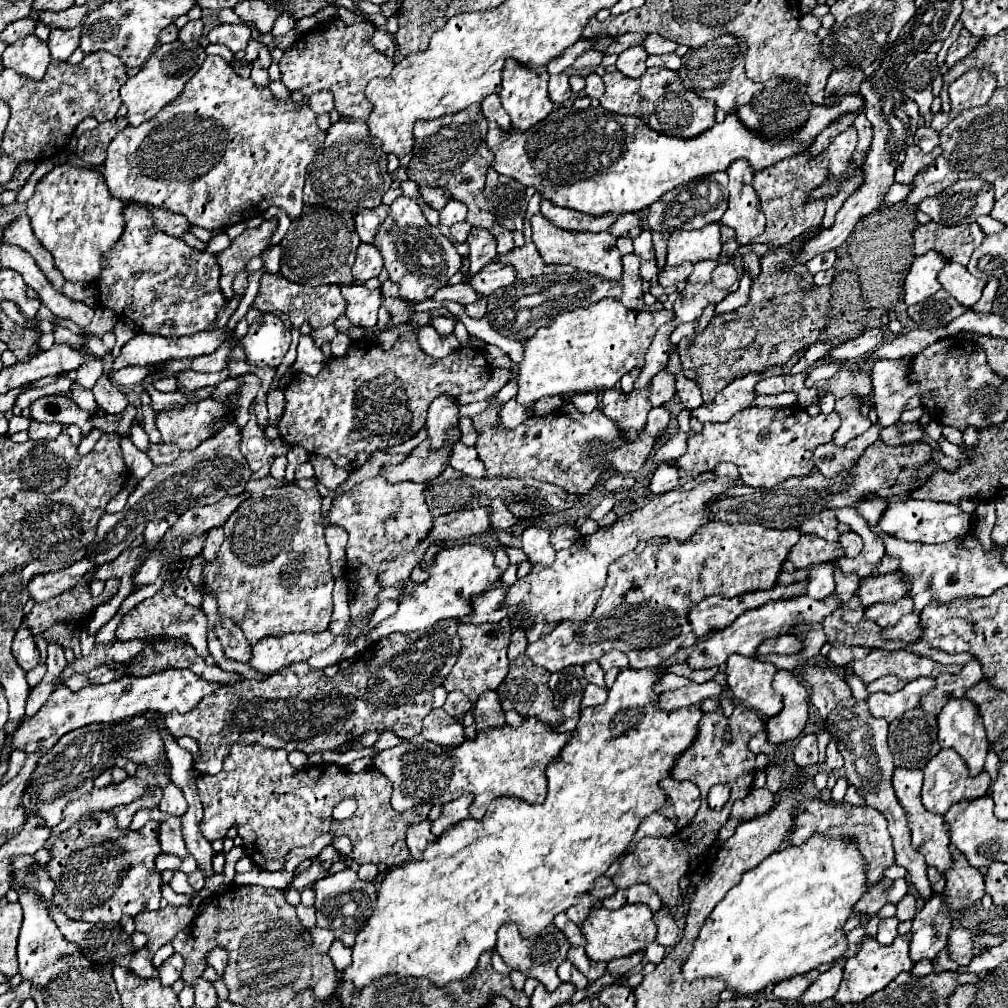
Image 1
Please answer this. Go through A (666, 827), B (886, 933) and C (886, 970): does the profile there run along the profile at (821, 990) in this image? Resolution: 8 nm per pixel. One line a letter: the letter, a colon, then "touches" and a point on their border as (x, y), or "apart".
A: apart
B: apart
C: touches (840, 980)

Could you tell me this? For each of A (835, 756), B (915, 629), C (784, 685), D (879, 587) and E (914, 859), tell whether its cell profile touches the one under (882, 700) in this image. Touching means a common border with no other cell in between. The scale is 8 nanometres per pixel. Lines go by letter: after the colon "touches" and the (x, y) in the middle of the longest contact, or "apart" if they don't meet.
A: apart
B: apart
C: apart
D: apart
E: touches (875, 715)

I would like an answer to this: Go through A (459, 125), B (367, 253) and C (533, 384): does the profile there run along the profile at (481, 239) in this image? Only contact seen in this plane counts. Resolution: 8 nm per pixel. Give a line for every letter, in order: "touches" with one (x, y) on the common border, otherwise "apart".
A: touches (490, 233)
B: apart
C: apart

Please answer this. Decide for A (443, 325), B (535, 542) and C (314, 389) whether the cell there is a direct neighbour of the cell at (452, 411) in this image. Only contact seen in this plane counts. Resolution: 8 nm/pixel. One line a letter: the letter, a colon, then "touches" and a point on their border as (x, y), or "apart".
A: apart
B: apart
C: touches (432, 402)

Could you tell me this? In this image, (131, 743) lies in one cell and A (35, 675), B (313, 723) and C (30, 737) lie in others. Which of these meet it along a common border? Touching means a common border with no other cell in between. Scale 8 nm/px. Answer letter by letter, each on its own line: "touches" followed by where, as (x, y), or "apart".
A: apart
B: touches (164, 722)
C: touches (75, 729)

